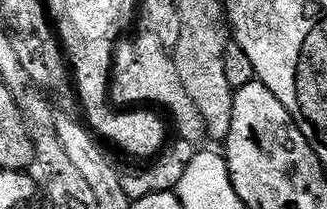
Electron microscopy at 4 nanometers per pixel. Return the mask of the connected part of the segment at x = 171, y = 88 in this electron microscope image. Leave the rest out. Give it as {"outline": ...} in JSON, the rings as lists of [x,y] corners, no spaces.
{"outline":[[[145,29],[134,39],[119,44],[113,55],[111,72],[111,99],[118,108],[133,109],[138,105],[152,105],[157,109],[166,107],[170,115],[168,118],[174,128],[177,126],[176,134],[180,139],[194,145],[206,142],[203,117],[187,89],[183,89],[183,81],[179,81],[179,69],[175,69],[170,48],[165,47],[163,41],[159,41],[159,33]]]}

